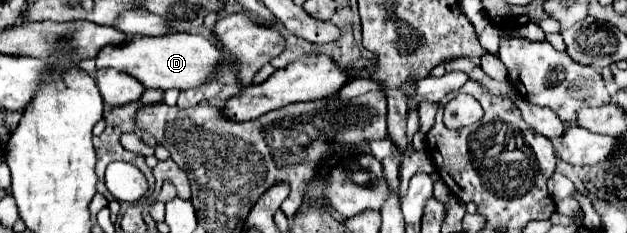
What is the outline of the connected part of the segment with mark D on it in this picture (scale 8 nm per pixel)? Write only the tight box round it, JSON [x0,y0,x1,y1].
[96,33,222,89]

